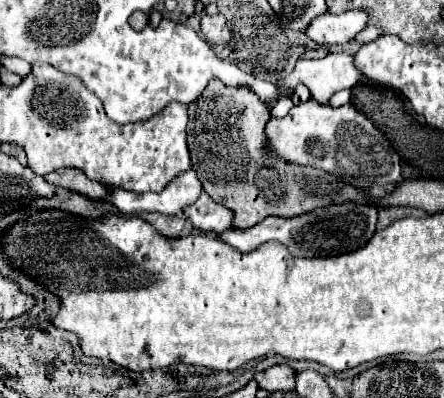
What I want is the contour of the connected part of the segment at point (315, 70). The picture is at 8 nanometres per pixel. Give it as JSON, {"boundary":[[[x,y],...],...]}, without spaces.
{"boundary":[[[328,54],[320,60],[298,60],[294,70],[278,82],[278,98],[286,90],[296,90],[298,84],[308,86],[312,100],[328,104],[332,94],[352,88],[360,80],[360,72],[348,54]]]}

